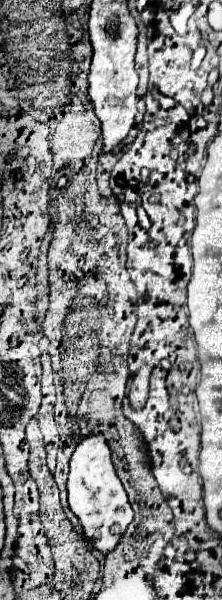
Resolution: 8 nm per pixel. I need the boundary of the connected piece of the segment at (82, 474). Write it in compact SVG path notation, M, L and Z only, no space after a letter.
M101 435L85 437L77 445L71 457L67 493L69 493L69 509L77 515L85 539L89 539L93 547L103 555L113 551L119 545L119 539L125 535L129 523L133 521L133 509L127 501L123 483L115 473L111 461L111 449L107 447Z

